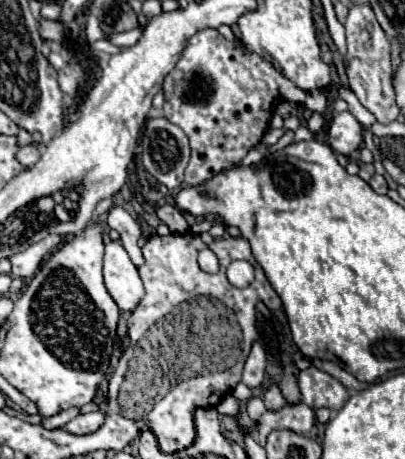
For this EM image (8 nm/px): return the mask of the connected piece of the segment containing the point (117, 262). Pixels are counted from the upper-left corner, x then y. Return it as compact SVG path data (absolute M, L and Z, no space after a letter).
M114 240L106 242L104 284L120 310L130 312L142 300L144 288L138 276L138 268L132 264L124 246Z

